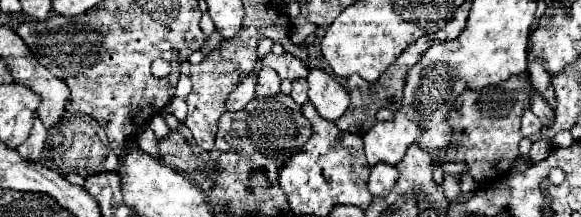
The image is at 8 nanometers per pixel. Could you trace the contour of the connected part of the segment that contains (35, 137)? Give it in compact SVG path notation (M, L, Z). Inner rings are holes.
M37 118L31 136L17 148L17 152L19 152L19 156L23 156L23 158L37 160L37 158L41 156L43 148L45 148L45 126L43 126L41 120Z

